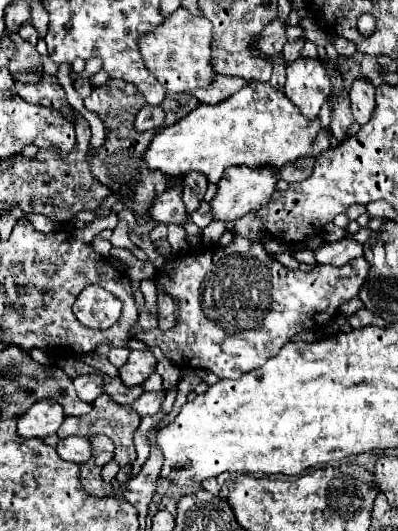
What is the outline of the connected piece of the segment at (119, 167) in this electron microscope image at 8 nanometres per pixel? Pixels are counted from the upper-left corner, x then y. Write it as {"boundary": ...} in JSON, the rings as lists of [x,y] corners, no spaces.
{"boundary":[[[110,79],[104,85],[96,85],[92,89],[92,95],[84,99],[84,105],[100,115],[100,119],[106,125],[106,143],[96,155],[88,155],[88,163],[92,169],[92,175],[110,187],[116,195],[124,199],[128,209],[140,213],[146,221],[150,221],[148,209],[152,205],[152,199],[160,195],[166,189],[168,177],[160,171],[152,171],[142,163],[142,155],[148,147],[148,141],[152,139],[152,133],[138,133],[134,129],[134,117],[144,105],[144,95],[134,87],[134,83],[126,83],[120,79]]]}

